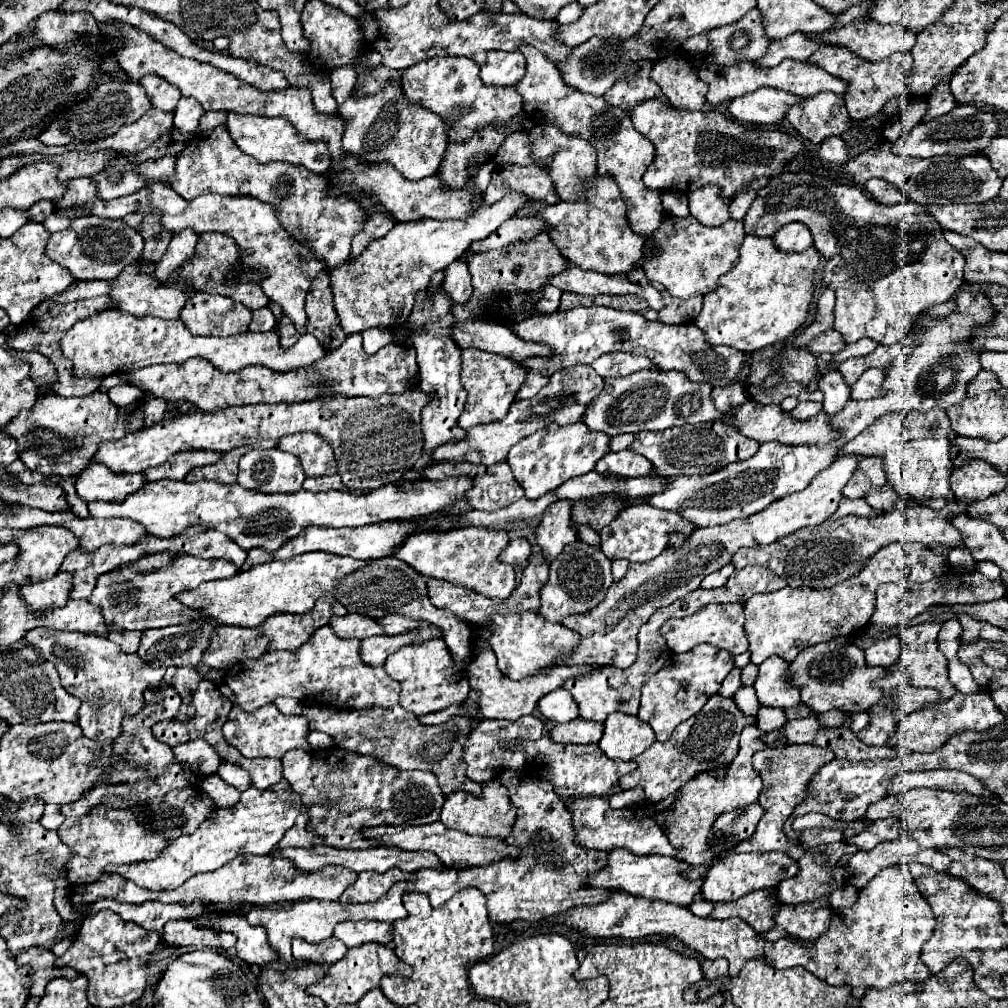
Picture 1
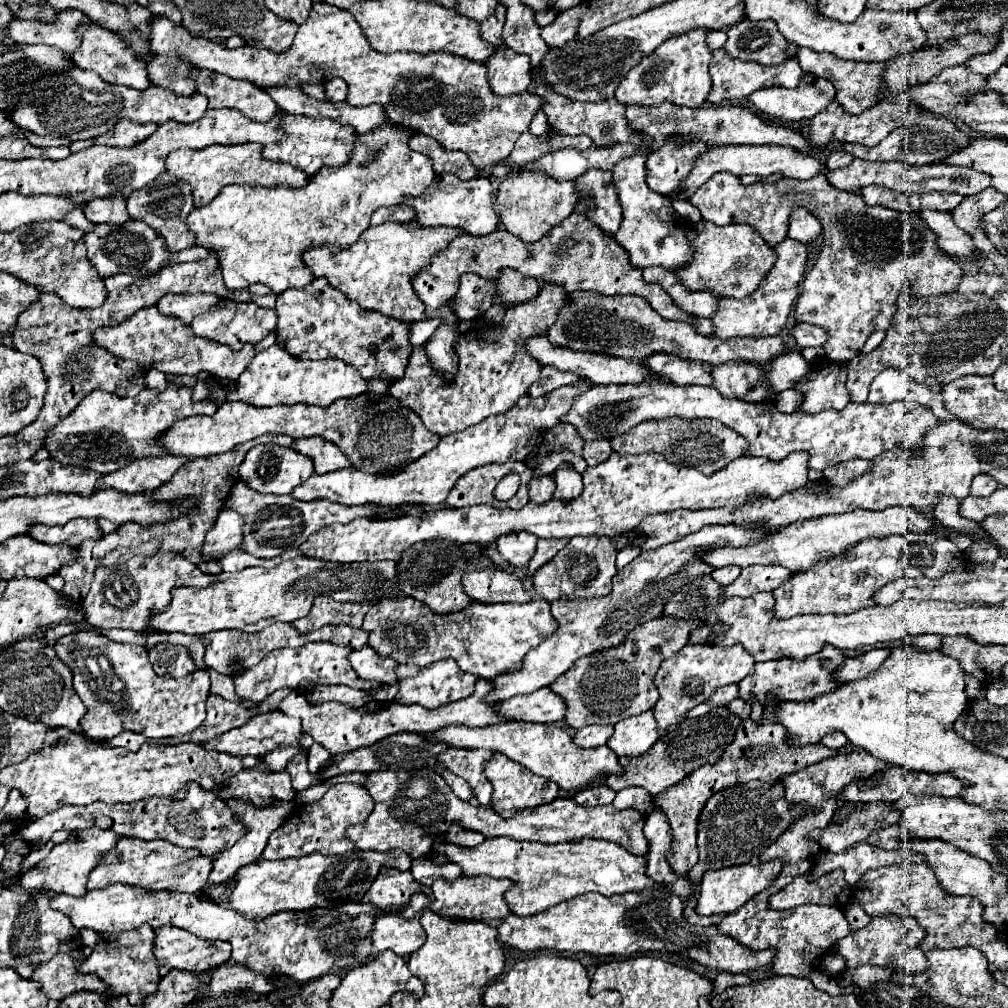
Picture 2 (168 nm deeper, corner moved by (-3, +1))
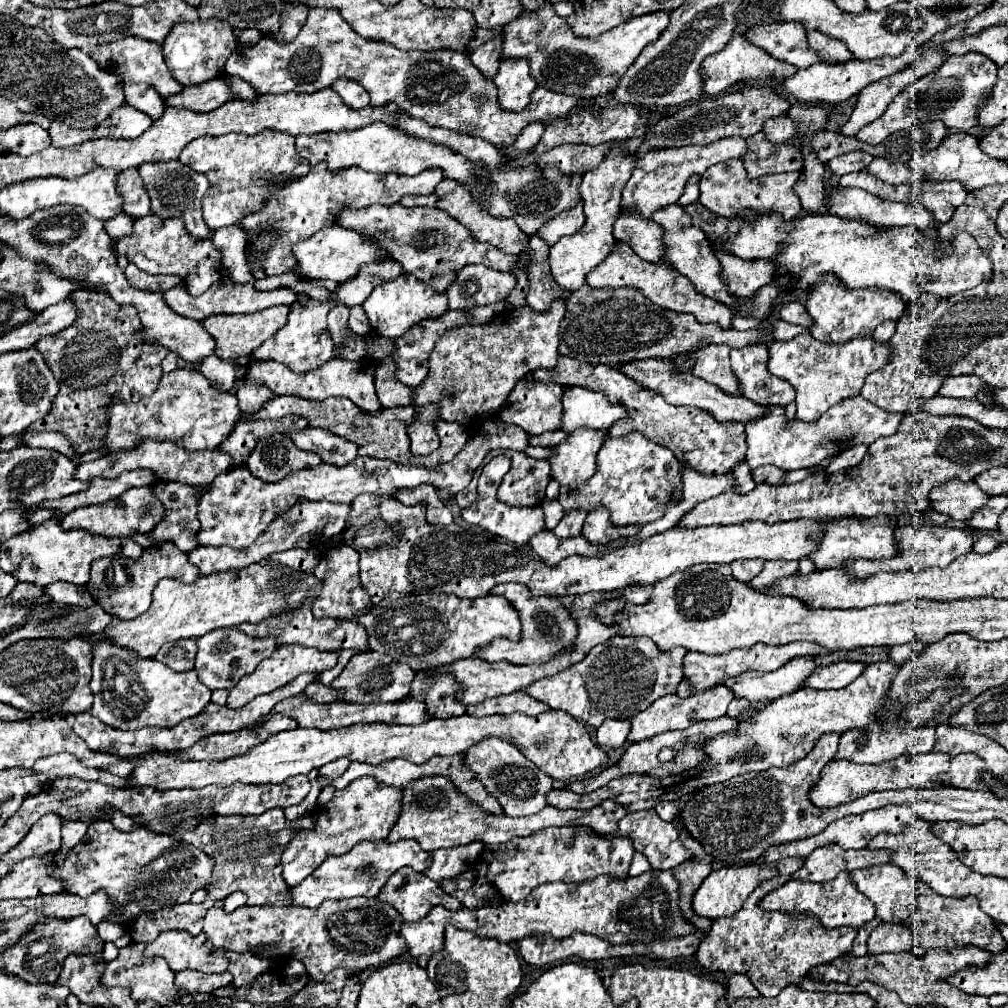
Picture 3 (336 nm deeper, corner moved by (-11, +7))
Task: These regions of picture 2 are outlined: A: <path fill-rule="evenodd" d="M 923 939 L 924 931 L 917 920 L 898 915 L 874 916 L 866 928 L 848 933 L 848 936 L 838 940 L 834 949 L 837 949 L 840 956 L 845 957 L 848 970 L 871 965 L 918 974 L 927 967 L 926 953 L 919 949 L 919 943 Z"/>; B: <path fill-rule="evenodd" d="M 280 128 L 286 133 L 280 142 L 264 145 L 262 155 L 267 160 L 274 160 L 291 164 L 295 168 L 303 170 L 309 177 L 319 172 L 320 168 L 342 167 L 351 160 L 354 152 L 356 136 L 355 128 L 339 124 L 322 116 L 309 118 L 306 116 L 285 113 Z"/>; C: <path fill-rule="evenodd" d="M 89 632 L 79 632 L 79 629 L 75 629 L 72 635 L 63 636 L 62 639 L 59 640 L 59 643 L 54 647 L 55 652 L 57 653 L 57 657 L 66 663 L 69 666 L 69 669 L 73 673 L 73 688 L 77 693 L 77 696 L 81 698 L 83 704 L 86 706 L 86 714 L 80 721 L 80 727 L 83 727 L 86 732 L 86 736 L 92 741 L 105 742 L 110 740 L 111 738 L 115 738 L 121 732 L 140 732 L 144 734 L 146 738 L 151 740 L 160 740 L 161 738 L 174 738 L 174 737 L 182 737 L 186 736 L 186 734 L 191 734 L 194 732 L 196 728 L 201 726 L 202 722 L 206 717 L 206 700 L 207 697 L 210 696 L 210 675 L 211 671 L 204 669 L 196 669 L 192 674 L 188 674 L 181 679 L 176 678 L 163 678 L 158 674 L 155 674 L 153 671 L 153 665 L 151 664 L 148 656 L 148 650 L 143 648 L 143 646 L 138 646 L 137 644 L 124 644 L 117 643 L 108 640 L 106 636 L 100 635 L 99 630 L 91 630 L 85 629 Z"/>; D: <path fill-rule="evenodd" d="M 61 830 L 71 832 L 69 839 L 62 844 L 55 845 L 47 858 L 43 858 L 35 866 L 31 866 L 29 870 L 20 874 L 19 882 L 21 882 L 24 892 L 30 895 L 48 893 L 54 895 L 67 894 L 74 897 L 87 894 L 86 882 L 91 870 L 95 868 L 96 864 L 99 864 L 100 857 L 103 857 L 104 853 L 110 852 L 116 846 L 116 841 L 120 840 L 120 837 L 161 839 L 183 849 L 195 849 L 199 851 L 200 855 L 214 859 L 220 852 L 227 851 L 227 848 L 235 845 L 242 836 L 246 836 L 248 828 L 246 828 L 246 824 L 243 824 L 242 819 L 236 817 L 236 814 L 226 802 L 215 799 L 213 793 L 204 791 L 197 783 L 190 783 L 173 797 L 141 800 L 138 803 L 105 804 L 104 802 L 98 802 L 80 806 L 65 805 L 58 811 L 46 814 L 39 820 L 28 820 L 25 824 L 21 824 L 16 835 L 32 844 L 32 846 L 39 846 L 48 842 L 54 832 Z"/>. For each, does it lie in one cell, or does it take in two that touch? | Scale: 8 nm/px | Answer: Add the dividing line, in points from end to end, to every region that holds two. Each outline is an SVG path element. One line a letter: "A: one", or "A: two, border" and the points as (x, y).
A: one
B: one
C: one
D: two, border (71, 833), (74, 830), (85, 830), (96, 826), (110, 830), (119, 837)

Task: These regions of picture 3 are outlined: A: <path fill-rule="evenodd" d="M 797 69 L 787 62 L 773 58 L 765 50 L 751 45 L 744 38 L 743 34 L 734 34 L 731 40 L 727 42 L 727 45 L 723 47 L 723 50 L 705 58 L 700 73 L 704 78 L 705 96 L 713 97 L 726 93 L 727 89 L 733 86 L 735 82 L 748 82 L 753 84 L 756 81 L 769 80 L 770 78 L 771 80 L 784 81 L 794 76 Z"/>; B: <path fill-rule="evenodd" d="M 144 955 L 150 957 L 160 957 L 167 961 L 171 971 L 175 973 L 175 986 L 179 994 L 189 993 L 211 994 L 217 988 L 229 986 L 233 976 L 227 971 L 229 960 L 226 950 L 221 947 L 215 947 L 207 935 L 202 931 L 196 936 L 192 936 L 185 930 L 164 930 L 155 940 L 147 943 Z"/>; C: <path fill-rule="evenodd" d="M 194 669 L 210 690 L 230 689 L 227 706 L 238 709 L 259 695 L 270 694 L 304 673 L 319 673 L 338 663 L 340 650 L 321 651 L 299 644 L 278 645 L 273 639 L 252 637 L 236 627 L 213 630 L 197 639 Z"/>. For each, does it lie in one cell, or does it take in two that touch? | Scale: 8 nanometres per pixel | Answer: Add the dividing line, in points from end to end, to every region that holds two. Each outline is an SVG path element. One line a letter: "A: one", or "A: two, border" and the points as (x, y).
A: one
B: two, border (226, 971), (206, 972), (186, 968), (175, 973)
C: two, border (278, 645), (250, 673), (247, 673), (230, 689)

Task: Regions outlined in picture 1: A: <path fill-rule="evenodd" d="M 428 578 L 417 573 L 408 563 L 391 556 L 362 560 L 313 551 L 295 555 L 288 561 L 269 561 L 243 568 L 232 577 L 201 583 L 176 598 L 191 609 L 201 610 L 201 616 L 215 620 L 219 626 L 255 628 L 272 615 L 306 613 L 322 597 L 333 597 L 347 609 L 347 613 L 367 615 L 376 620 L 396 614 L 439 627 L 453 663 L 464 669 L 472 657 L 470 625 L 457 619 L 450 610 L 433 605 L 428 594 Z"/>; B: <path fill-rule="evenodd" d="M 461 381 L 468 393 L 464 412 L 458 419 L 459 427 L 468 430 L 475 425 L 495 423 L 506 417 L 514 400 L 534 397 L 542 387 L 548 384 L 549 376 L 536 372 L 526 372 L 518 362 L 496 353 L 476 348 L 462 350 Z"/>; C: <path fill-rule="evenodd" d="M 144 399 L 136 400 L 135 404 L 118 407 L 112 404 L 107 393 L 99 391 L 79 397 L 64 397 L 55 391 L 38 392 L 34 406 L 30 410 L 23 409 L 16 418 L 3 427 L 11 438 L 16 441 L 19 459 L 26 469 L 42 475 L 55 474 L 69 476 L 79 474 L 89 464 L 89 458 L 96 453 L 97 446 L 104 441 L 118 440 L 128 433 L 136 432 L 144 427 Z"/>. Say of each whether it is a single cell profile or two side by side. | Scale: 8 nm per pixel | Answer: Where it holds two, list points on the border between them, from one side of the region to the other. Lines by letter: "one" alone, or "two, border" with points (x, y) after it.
A: one
B: two, border (527, 372), (516, 390), (515, 399)
C: one

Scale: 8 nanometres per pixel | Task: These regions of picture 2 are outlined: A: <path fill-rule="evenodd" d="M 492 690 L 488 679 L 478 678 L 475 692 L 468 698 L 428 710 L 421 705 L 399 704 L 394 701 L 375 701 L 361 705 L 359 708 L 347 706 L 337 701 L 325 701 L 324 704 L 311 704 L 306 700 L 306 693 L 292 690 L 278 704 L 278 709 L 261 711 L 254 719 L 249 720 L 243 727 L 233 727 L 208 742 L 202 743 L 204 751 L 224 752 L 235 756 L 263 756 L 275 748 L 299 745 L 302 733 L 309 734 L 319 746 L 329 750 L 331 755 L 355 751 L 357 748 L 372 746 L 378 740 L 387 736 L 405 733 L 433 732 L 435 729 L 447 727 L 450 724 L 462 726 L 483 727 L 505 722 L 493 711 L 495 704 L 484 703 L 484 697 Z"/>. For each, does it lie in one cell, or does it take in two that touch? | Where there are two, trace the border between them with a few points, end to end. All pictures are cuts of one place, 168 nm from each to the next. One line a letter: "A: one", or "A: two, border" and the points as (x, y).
A: two, border (277, 709), (289, 716), (295, 716), (299, 720), (302, 732)

